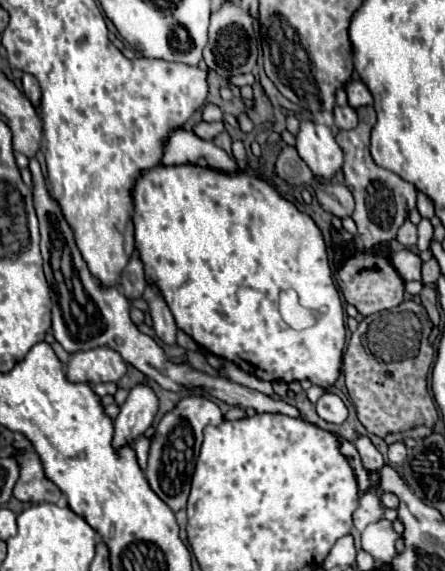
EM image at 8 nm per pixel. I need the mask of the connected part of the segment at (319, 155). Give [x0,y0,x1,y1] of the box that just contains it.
[295,121,343,179]

